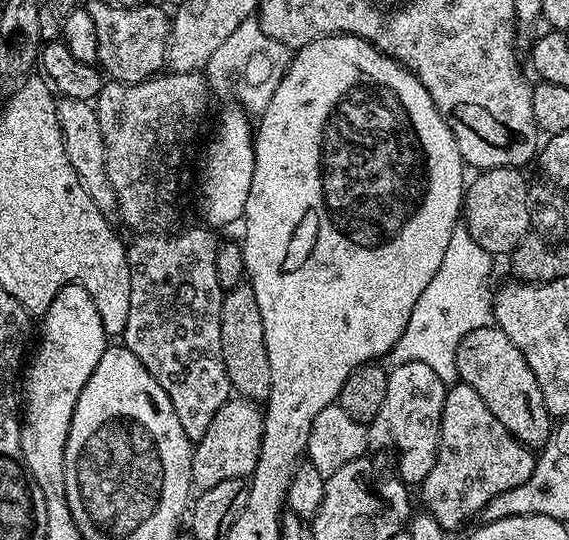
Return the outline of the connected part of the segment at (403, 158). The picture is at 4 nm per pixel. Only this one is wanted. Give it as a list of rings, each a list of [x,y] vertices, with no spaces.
[[[331,34],[328,38],[318,38],[307,46],[302,46],[300,50],[294,51],[291,65],[287,67],[287,74],[281,80],[281,84],[277,84],[277,92],[273,92],[273,100],[269,100],[269,104],[263,109],[254,135],[255,167],[253,168],[253,184],[249,184],[249,200],[245,200],[245,212],[241,219],[241,227],[243,226],[241,245],[243,247],[245,268],[247,269],[246,277],[249,279],[249,284],[257,296],[257,308],[261,308],[261,324],[265,324],[265,348],[269,352],[271,387],[269,388],[269,396],[265,403],[263,416],[263,450],[266,457],[268,454],[271,458],[296,457],[295,459],[298,459],[300,456],[306,455],[307,445],[309,444],[309,428],[313,428],[313,420],[317,417],[317,412],[321,412],[321,408],[326,406],[336,405],[342,385],[345,384],[355,369],[367,363],[374,363],[376,360],[381,359],[379,357],[382,354],[383,357],[390,355],[391,349],[397,344],[397,340],[401,340],[401,332],[405,332],[405,328],[409,324],[409,316],[413,316],[413,304],[417,304],[417,300],[421,296],[421,292],[425,292],[429,280],[433,280],[433,276],[437,276],[437,268],[441,268],[441,260],[445,260],[449,240],[453,236],[457,223],[460,221],[463,209],[463,195],[465,193],[465,177],[463,178],[465,163],[461,152],[457,148],[457,140],[453,136],[449,124],[445,124],[445,120],[437,112],[437,108],[433,104],[429,92],[425,92],[421,80],[417,80],[417,76],[410,74],[402,64],[394,62],[387,54],[382,54],[373,44],[369,44],[352,34]]]

